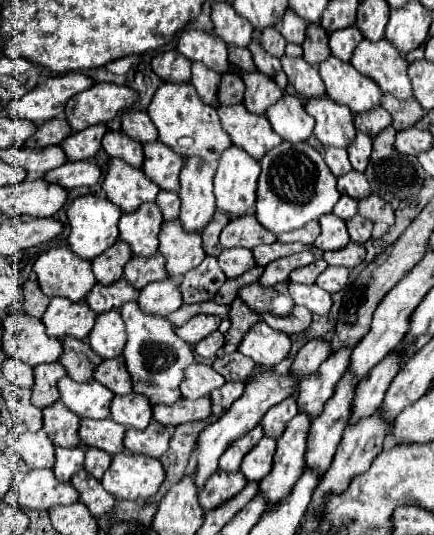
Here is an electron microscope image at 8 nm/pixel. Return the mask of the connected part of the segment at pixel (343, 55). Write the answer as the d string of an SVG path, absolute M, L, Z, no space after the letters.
M351 25L347 29L339 29L329 35L331 53L337 59L347 61L347 63L351 61L351 53L355 51L355 45L359 45L359 41L363 41L363 35L359 33L359 29L355 25Z

